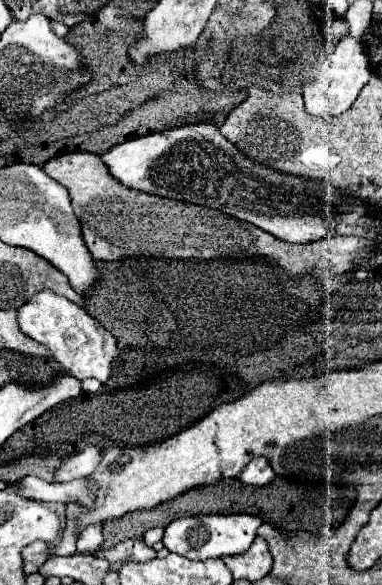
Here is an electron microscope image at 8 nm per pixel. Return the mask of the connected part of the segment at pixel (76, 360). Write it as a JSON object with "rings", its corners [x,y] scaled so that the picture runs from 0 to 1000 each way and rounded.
{"rings":[[[134,496],[97,499],[71,520],[50,526],[50,561],[76,578],[123,591],[139,602],[139,612],[160,619],[160,626],[196,646],[254,646],[259,653],[280,653],[296,615],[306,612],[306,588],[296,571],[270,564],[270,557],[238,544],[217,526],[196,523],[170,506],[149,506]]]}

